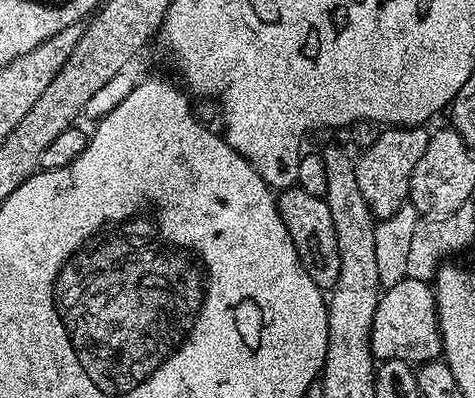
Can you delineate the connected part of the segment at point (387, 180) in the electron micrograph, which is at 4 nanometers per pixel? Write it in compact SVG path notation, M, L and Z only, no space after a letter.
M425 125L409 128L386 128L379 133L376 144L372 148L361 151L354 162L356 184L370 205L375 219L381 220L392 216L392 212L400 212L400 208L407 205L410 197L410 181L412 172L424 156L424 148L428 148L431 133Z

